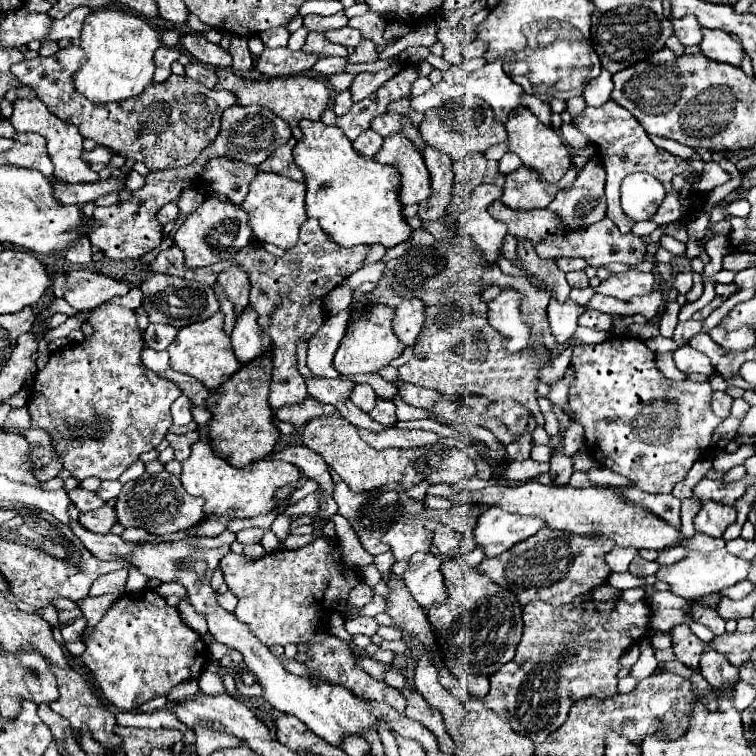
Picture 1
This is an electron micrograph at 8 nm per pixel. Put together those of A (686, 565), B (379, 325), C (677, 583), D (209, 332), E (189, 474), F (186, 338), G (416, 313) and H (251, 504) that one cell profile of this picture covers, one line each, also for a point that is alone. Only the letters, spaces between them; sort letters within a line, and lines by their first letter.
A C
B
D F
E H
G

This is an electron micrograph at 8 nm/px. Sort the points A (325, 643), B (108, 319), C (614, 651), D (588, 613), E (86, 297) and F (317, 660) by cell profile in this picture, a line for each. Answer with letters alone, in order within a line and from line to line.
A F
B
C D
E

